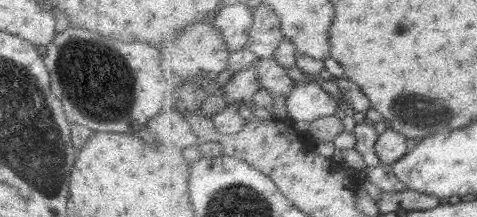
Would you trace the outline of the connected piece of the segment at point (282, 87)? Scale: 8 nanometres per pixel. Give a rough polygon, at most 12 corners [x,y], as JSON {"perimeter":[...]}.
{"perimeter":[[271,58],[255,66],[262,87],[275,99],[271,113],[287,121],[286,101],[295,87],[288,69]]}

